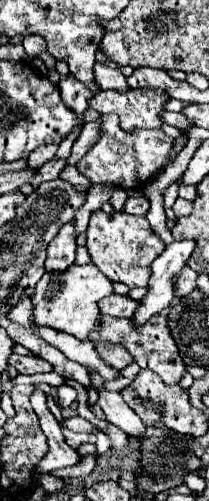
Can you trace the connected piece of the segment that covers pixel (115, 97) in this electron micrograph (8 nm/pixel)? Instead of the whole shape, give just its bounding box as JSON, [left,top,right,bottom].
[89,88,169,130]

